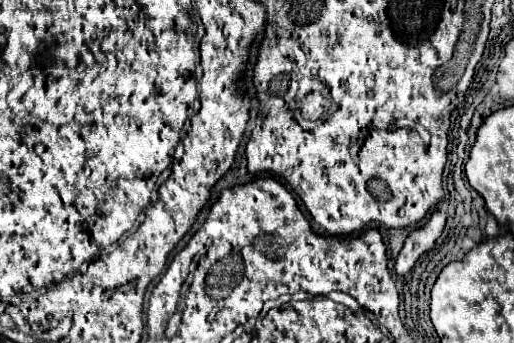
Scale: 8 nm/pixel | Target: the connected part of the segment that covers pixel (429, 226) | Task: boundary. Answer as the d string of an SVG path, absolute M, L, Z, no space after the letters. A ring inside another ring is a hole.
M433 211L425 225L421 225L409 233L409 237L405 239L405 245L395 261L397 275L405 275L415 265L415 261L433 247L433 243L437 241L437 237L441 235L441 231L445 227L445 221L447 221L447 215L443 211Z

